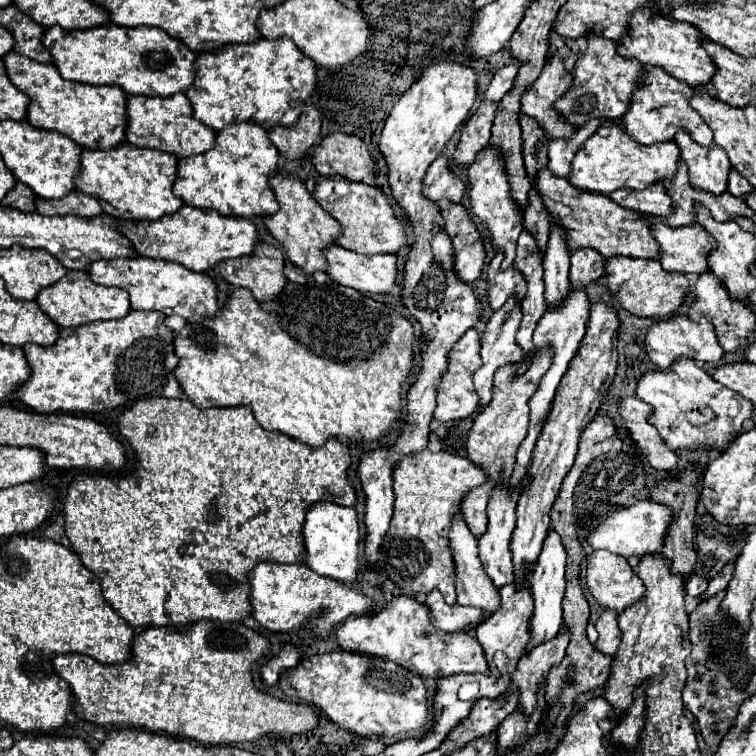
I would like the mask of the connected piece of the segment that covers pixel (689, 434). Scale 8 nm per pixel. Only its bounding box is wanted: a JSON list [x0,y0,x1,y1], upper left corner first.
[635,358,753,450]

